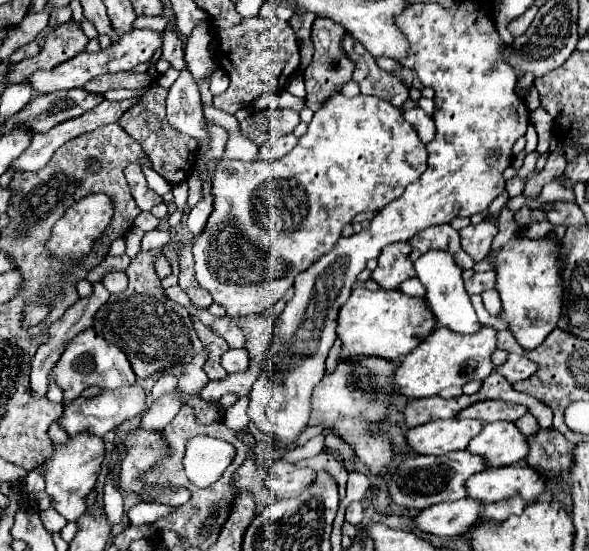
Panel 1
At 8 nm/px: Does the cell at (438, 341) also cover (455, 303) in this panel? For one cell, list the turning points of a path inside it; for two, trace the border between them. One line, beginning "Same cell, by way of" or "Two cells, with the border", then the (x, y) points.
Two cells, with the border (436, 329), (447, 327), (451, 330), (454, 330), (455, 332), (458, 332), (459, 334), (474, 334), (475, 332), (478, 332), (479, 328), (482, 326)

